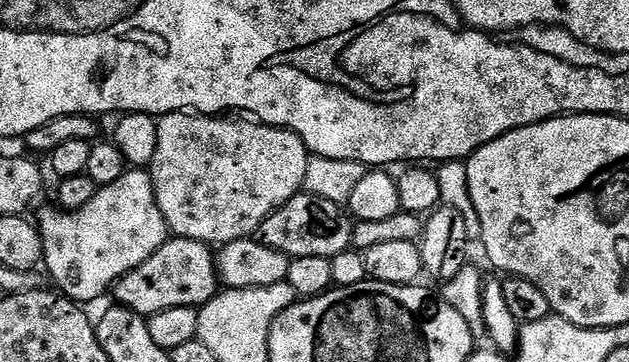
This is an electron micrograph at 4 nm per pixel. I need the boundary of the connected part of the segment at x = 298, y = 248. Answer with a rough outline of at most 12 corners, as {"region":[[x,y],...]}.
{"region":[[295,194],[257,240],[294,260],[352,249],[340,203]]}

